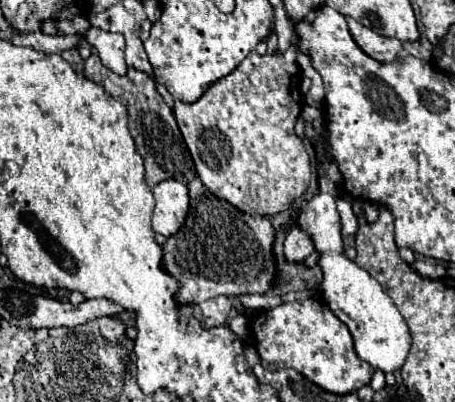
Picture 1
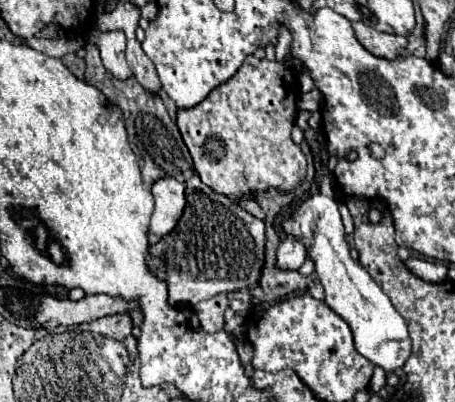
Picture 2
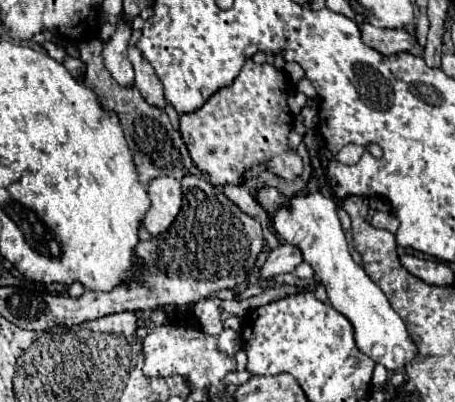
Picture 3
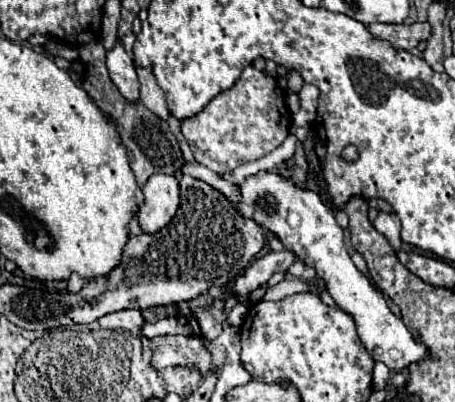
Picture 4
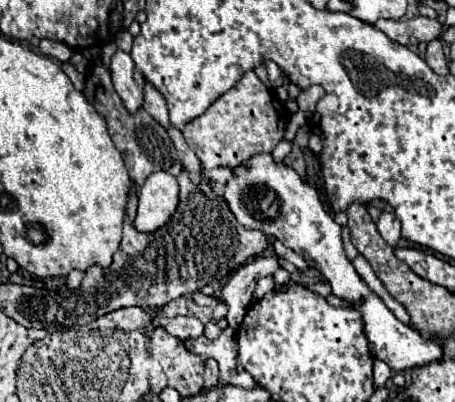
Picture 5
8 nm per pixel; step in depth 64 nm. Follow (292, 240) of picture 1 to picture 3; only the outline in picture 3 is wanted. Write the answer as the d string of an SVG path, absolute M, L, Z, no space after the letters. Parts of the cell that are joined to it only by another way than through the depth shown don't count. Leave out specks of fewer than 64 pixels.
M280 244L278 248L274 248L264 264L264 268L260 270L262 278L270 278L276 274L286 274L286 272L294 272L294 268L302 262L304 258L300 256L300 248L292 246L292 244Z

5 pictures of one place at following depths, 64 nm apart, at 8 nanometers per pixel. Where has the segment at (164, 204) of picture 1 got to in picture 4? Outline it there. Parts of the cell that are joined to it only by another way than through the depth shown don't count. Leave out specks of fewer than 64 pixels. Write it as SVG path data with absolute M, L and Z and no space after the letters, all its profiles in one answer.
M154 174L144 184L144 198L138 222L146 234L154 234L172 220L180 206L178 180L168 174Z

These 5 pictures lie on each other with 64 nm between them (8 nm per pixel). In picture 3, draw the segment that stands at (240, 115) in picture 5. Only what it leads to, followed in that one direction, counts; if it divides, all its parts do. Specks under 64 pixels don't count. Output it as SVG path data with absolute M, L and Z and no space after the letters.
M248 58L230 86L214 92L198 110L180 116L180 134L194 166L214 188L242 184L244 170L262 162L274 176L286 182L302 174L302 158L288 146L288 134L294 124L288 108L290 94L292 84L284 70L278 70L274 64L256 64Z

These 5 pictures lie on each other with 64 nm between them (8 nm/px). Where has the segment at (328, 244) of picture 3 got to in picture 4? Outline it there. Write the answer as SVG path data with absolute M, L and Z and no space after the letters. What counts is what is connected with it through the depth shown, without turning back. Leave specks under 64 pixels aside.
M270 172L246 178L240 188L242 202L238 204L238 212L244 218L252 218L262 228L268 228L280 238L284 248L292 250L302 262L316 270L336 306L354 318L358 338L374 360L384 362L394 372L400 372L428 354L424 344L414 340L404 322L388 308L384 294L350 260L344 244L344 230L336 222L330 204L322 202L316 192L300 190L290 180Z

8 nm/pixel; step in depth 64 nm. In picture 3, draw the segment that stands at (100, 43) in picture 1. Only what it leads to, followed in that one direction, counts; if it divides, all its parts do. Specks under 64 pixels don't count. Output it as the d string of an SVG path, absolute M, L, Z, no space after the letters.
M120 22L116 26L116 32L104 42L104 50L102 50L104 66L108 68L112 78L122 86L134 84L134 70L132 70L132 64L128 62L128 56L126 56L130 32L132 30L124 22Z

